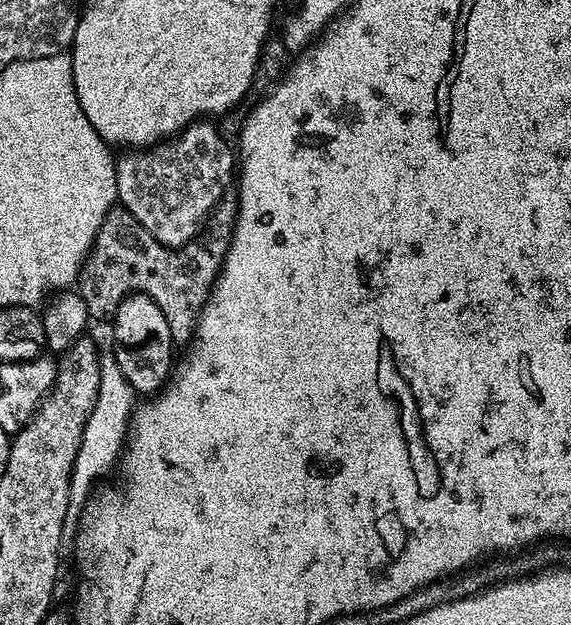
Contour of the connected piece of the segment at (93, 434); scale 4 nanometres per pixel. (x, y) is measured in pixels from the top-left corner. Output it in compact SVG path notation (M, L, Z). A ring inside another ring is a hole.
M113 356L103 357L100 364L100 388L96 396L96 404L84 424L80 448L76 452L76 460L70 477L71 507L85 506L95 489L93 486L113 466L115 469L119 465L120 455L126 445L126 436L130 428L130 415L133 414L135 405L135 392L128 384L128 380L124 380L124 372L120 372L120 364L116 364Z

